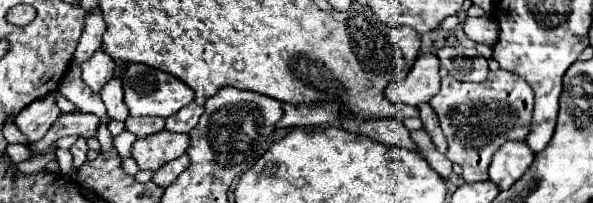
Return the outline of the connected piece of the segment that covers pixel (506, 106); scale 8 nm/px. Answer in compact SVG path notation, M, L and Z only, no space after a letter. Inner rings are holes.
M498 69L488 75L486 81L482 83L464 83L456 81L454 77L444 77L440 93L430 99L430 105L440 117L442 131L448 139L448 151L446 157L452 163L458 163L462 167L462 177L466 183L476 183L486 179L486 167L492 161L492 155L506 143L506 141L518 141L524 139L530 131L530 119L532 119L532 103L534 95L530 85L504 69ZM478 107L488 107L488 109L500 109L500 133L490 141L486 139L486 133L490 129L490 123L484 119L482 109Z

